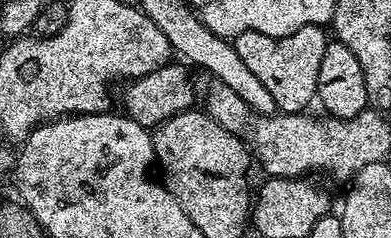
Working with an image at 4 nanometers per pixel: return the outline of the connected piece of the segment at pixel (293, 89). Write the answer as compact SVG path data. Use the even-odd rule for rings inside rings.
M303 27L302 29L298 29L294 33L290 33L286 37L270 37L266 33L254 33L253 31L244 31L236 40L234 44L236 46L236 51L238 56L242 59L243 64L250 69L250 72L254 73L254 76L258 77L259 81L262 81L262 86L270 93L270 96L273 97L276 102L277 112L280 113L300 113L305 110L304 107L308 102L313 102L316 99L316 86L318 85L318 69L322 66L322 53L326 53L326 45L329 43L329 36L324 36L326 33L324 27Z

